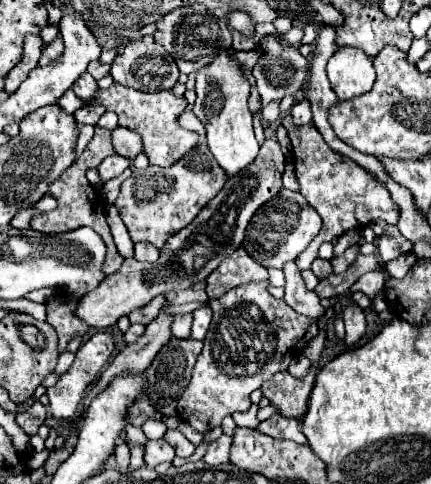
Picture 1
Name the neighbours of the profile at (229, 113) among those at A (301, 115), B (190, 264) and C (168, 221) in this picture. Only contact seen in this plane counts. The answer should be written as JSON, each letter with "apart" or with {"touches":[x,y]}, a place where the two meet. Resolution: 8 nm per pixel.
{"A":"apart","B":{"touches":[246,166]},"C":{"touches":[214,158]}}

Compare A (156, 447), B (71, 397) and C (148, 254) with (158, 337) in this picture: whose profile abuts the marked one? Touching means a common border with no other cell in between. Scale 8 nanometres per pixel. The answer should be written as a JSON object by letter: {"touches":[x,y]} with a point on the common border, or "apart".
{"A":"apart","B":{"touches":[93,383]},"C":"apart"}

